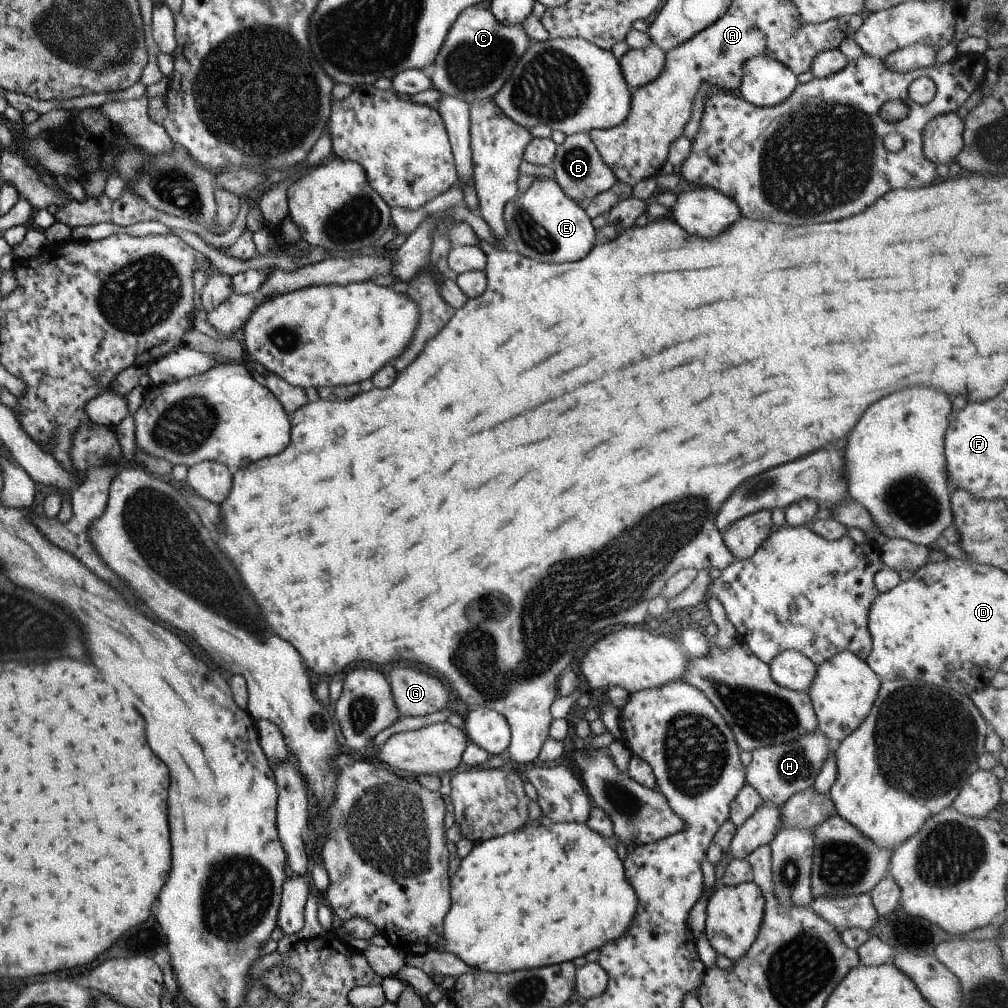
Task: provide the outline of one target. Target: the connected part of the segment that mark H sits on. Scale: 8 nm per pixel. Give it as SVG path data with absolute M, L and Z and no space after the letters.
M819 729L786 743L754 748L751 751L751 760L744 770L744 780L757 791L763 803L780 807L791 795L812 786L819 769L833 748L835 743Z

